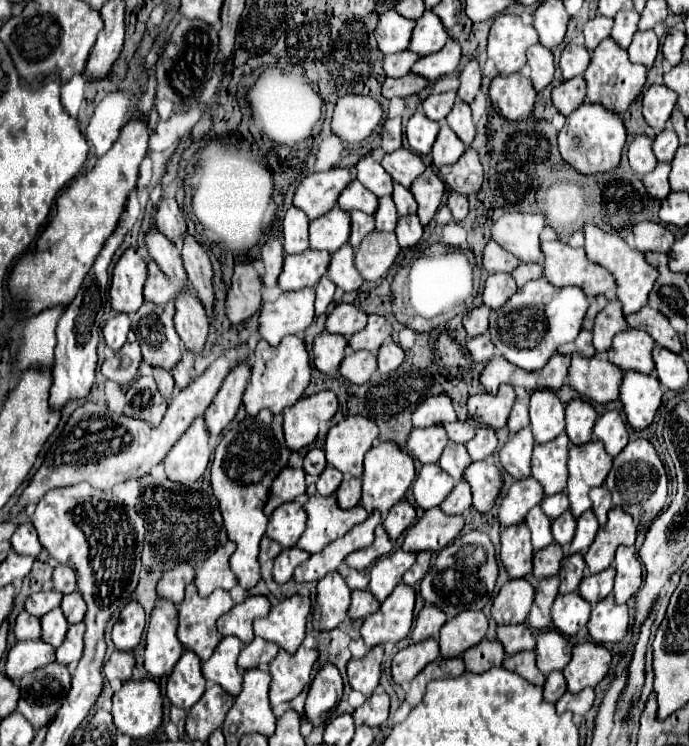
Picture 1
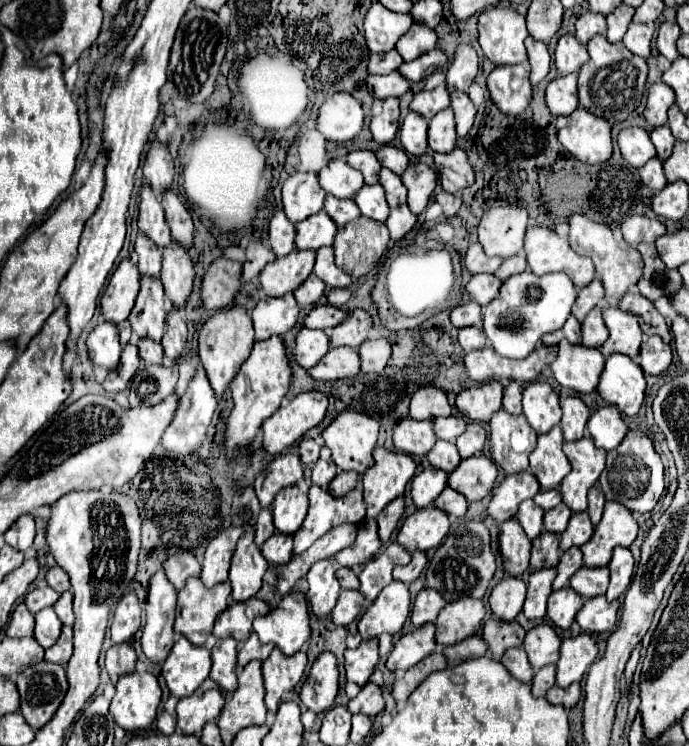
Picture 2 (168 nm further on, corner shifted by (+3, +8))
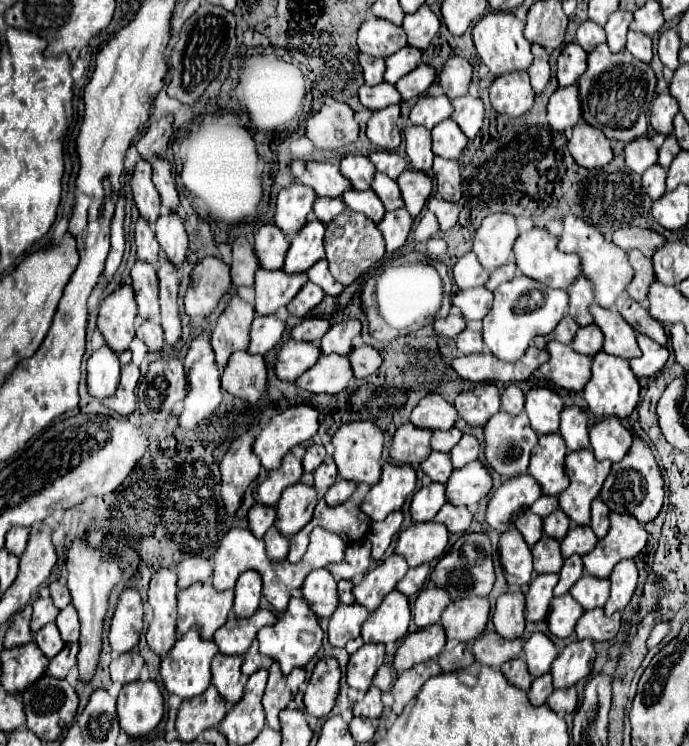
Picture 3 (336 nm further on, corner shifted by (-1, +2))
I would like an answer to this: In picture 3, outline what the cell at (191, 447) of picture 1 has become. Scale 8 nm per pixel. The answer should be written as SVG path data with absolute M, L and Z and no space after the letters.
M202 332L200 336L196 336L190 342L188 354L184 358L184 370L186 370L186 380L188 380L188 396L184 400L184 410L182 410L182 414L178 418L180 418L182 428L192 430L202 420L210 418L210 414L214 412L214 408L218 408L218 404L222 400L220 370L218 370L216 360L214 360L214 350L212 350L212 344L210 344L210 332Z

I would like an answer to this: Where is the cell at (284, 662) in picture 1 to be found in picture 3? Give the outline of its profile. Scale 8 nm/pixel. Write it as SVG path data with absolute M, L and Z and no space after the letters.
M272 664L268 672L270 672L270 678L268 678L268 684L264 690L264 698L262 698L264 712L266 712L266 724L272 730L280 730L278 714L294 698L294 692L304 682L306 674L302 668L296 668L294 672L290 672L290 676L282 676L278 664Z

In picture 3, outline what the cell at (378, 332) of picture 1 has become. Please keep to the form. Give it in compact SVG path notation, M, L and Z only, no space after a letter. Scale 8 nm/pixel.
M344 320L344 322L332 324L320 342L320 352L346 356L352 348L352 340L360 336L360 330L362 326L358 320Z

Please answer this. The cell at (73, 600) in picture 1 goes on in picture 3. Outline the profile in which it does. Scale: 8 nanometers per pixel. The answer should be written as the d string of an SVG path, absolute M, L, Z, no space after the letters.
M68 604L64 610L60 610L60 614L56 618L56 626L58 626L64 642L78 642L80 624L78 624L78 612L72 604Z

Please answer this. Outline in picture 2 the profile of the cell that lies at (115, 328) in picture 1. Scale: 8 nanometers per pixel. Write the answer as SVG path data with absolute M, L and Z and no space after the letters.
M102 322L90 332L86 344L90 350L92 364L100 364L106 370L112 370L114 366L118 366L120 352L122 352L118 334L120 330L114 322Z

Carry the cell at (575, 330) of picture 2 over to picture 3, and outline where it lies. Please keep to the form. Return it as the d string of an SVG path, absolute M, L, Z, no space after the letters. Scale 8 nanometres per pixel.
M564 316L564 320L560 320L560 324L554 328L554 332L550 332L546 338L548 340L558 340L562 344L570 344L570 340L576 334L576 330L578 330L576 320L570 318L570 316Z

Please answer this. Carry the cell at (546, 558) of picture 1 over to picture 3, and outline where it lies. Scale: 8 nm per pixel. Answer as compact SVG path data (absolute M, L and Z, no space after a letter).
M546 534L536 542L532 554L534 554L534 570L538 574L550 574L550 572L558 574L564 564L564 558L560 554L560 542Z

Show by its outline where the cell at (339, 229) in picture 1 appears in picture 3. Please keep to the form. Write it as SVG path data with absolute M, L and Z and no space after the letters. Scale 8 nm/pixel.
M310 218L304 224L304 228L290 240L290 248L282 270L286 274L300 274L306 272L318 260L322 260L324 258L322 236L324 236L324 224L316 218Z

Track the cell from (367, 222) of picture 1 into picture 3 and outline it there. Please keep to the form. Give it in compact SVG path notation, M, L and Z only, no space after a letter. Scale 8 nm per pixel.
M318 198L316 202L314 202L314 216L320 220L320 222L324 222L324 224L328 224L338 212L342 212L346 208L346 204L342 204L342 200L340 198Z

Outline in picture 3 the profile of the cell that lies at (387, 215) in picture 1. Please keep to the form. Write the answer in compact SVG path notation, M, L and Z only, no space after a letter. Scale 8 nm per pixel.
M346 190L342 194L342 200L344 204L350 208L350 210L356 210L356 212L362 212L366 214L370 220L378 222L382 220L384 216L384 208L382 208L382 202L378 200L378 196L374 196L374 190L364 190L364 192L358 192L358 190Z

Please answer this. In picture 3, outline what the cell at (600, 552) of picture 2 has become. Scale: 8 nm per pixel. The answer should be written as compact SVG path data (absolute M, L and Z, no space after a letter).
M609 514L610 527L606 538L598 540L596 548L582 556L584 570L596 578L608 578L620 560L634 558L646 546L648 534L644 526L626 514Z

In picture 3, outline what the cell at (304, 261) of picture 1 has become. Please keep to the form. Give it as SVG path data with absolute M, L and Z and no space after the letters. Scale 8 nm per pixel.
M258 270L254 276L254 292L256 292L256 314L268 316L276 314L280 308L288 306L288 302L296 296L296 292L306 284L306 276L286 276L282 270Z

